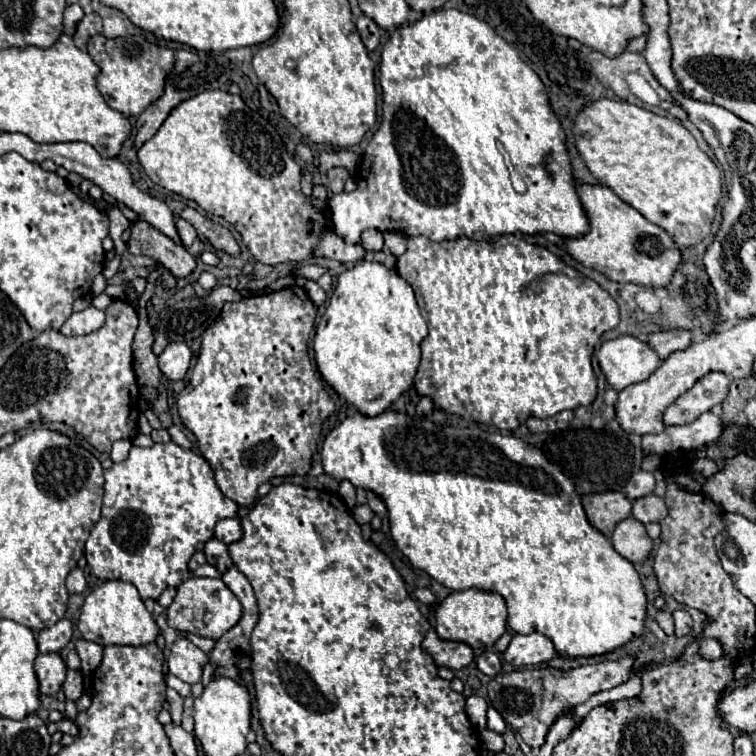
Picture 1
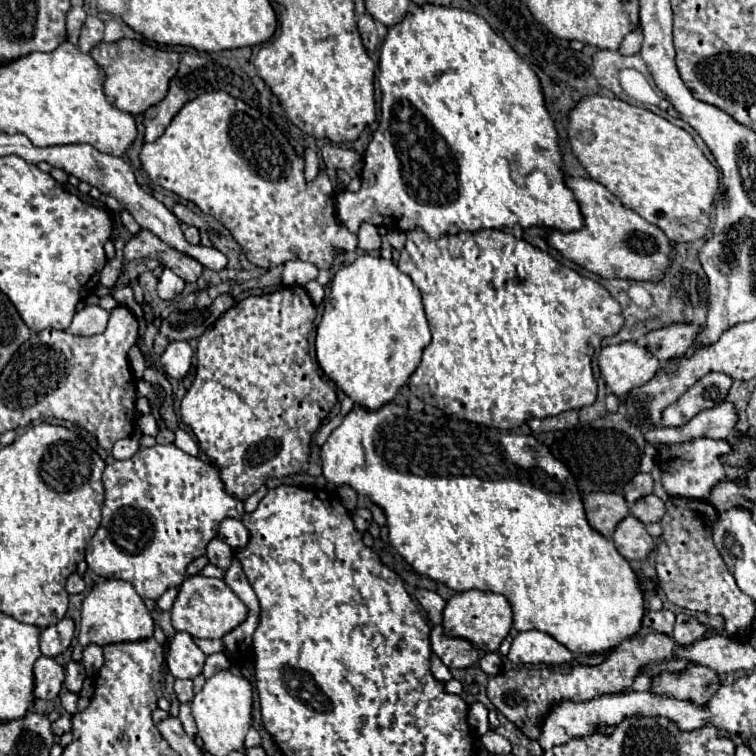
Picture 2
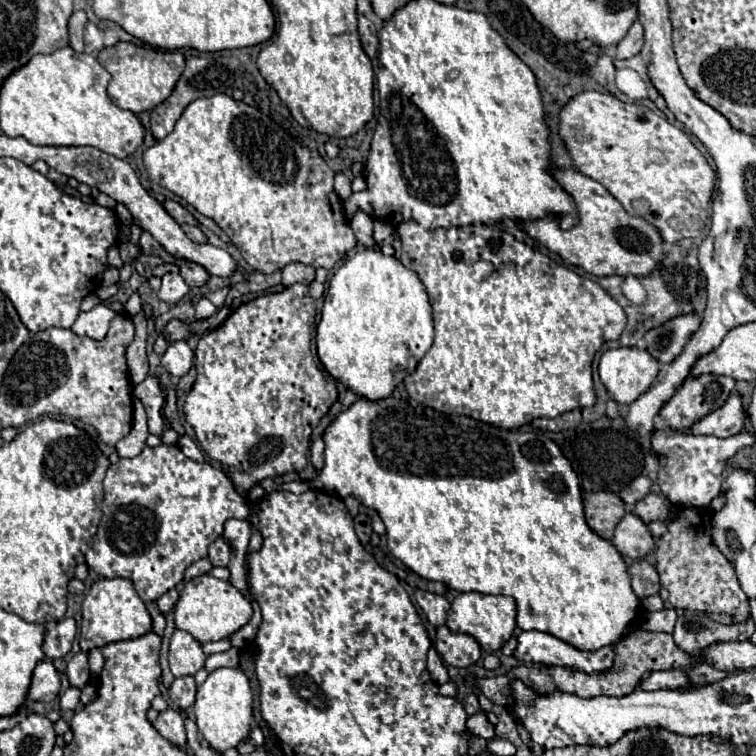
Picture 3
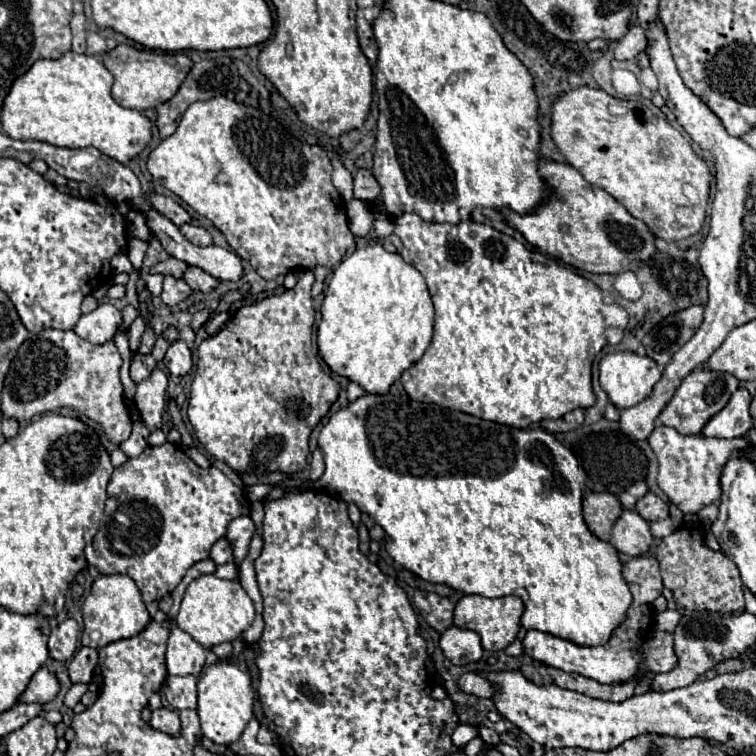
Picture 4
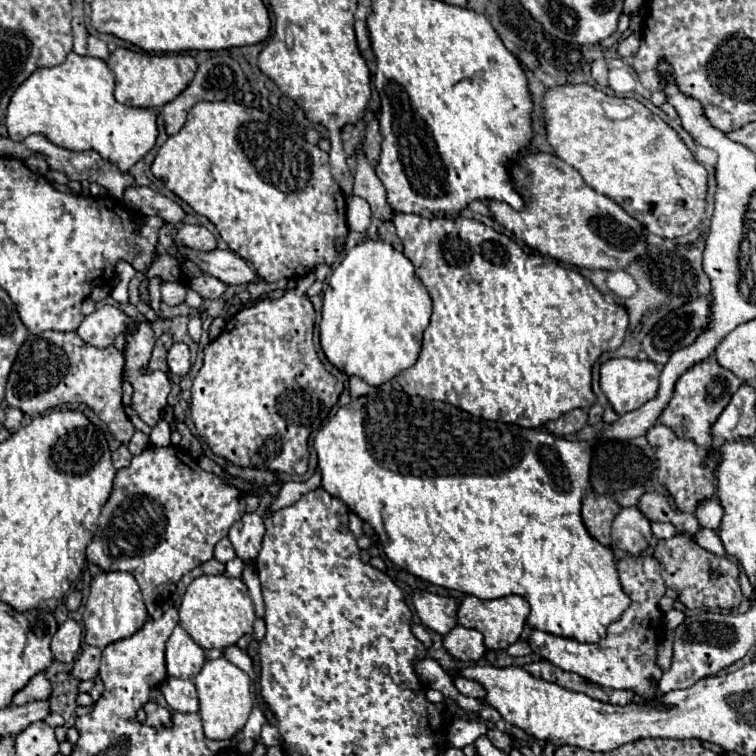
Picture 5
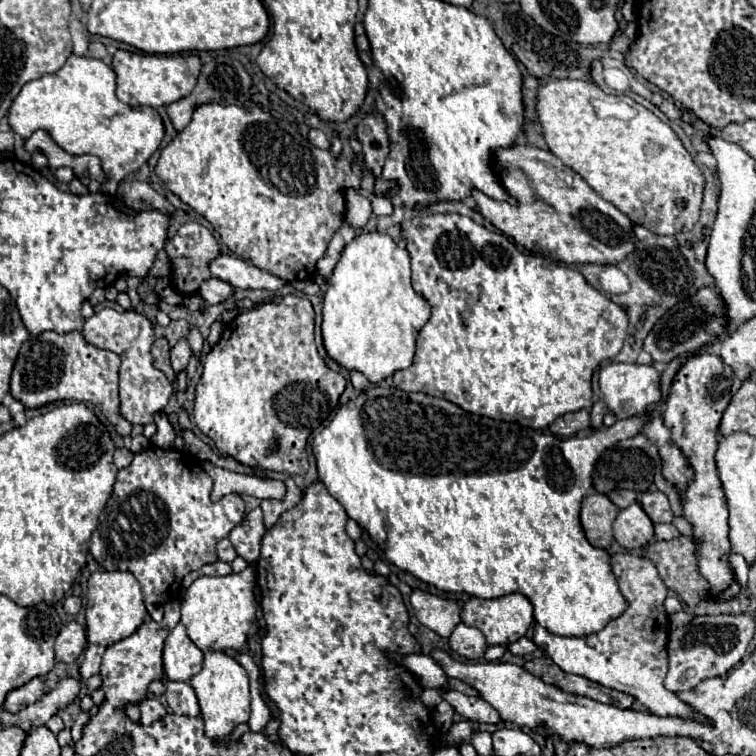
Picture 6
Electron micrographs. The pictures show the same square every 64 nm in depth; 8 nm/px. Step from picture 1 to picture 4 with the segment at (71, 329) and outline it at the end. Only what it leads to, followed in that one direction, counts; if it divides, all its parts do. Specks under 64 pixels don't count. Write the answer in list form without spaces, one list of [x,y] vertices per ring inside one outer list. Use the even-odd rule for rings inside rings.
[[[100,304],[96,310],[80,316],[78,324],[74,326],[74,332],[92,344],[104,344],[114,338],[114,332],[120,324],[120,310],[112,304]]]

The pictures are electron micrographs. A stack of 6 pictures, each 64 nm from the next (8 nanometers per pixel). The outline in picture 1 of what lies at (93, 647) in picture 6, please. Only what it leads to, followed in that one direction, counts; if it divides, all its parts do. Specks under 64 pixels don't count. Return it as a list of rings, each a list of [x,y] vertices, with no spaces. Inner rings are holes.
[[[68,670],[68,676],[64,680],[62,690],[66,694],[66,700],[76,702],[82,696],[82,674],[78,670]]]

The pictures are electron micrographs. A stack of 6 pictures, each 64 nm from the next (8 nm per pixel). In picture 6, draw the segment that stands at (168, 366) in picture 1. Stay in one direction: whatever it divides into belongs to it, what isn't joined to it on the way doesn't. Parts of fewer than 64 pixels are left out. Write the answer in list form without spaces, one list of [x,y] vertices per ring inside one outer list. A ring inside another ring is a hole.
[[[184,338],[184,340],[178,340],[178,342],[176,342],[176,346],[170,350],[172,368],[174,368],[174,372],[176,372],[176,374],[186,370],[190,356],[192,356],[192,350],[190,350],[190,346],[188,346],[188,340],[186,340],[186,338]]]

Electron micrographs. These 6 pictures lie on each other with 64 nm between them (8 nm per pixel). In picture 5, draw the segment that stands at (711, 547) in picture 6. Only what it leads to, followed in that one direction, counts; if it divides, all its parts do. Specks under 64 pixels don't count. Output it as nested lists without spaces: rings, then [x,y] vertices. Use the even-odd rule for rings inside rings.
[[[708,358],[696,366],[692,366],[684,376],[680,376],[674,396],[660,414],[660,422],[668,428],[672,428],[680,438],[694,440],[698,446],[710,450],[712,448],[712,436],[710,426],[716,422],[720,412],[728,406],[732,394],[738,390],[742,382],[730,372],[724,370],[714,358]],[[712,498],[708,502],[702,502],[694,514],[702,528],[716,530],[716,526],[720,526],[720,518],[722,518],[724,510],[720,510],[720,502],[716,498]]]

